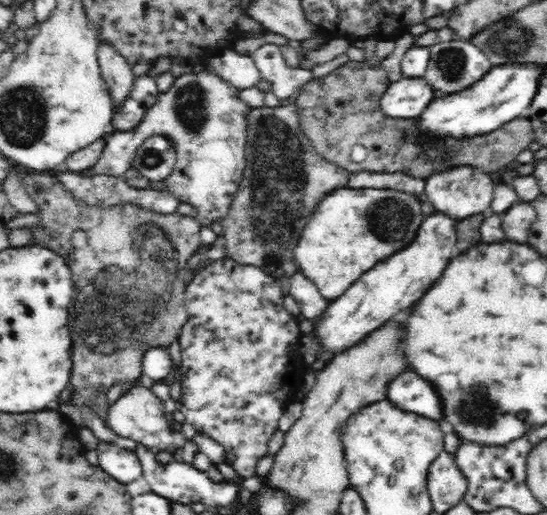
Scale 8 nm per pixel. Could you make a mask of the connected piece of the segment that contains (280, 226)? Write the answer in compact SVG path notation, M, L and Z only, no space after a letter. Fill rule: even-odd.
M294 104L276 108L258 107L248 113L248 135L245 148L246 166L243 179L231 203L228 216L220 223L228 257L242 265L261 268L272 277L290 277L299 272L293 250L303 226L311 218L317 202L329 192L347 184L350 172L325 160L315 152L299 127L298 109Z

